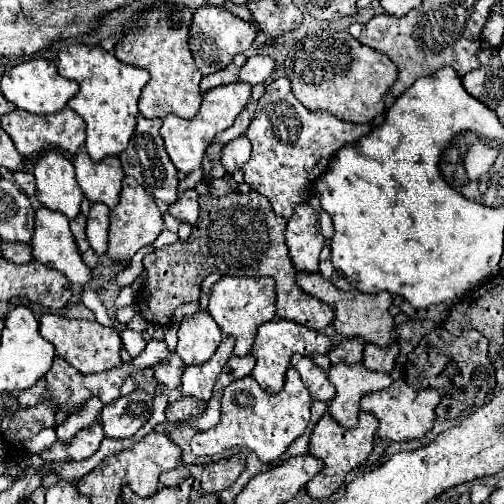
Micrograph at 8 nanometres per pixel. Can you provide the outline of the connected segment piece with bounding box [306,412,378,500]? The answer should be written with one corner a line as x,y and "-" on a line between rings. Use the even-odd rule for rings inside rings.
326,412
314,432
312,432
312,438
310,438
310,454
324,460
324,468
322,472
318,472
316,478
312,478
308,484
306,484
306,490
312,498
316,500
324,500
328,496
332,496
340,484
344,482
346,474
350,470
354,470
356,466
360,466
372,452
372,446
374,446
374,434
376,434
376,428
378,428
378,420
374,414
370,412
360,412
360,418
358,418
358,424
354,428
342,428
340,424
336,424
336,420

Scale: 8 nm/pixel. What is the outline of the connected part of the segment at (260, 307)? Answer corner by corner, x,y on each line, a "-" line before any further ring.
222,276
210,294
208,312
224,334
234,336
234,340
236,340
234,354
246,356
252,350
252,342
256,338
258,326
264,322
270,322
276,316
274,302
276,302
276,292
274,292
274,280
272,278
266,278
266,276
262,276
262,278

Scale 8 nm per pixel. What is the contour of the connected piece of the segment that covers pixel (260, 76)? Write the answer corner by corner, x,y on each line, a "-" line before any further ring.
250,56
240,70
240,80
250,82
252,86
264,84
274,70
276,70
276,64
270,56

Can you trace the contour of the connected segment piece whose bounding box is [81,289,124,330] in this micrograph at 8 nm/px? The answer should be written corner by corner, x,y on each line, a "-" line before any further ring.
91,289
83,290
81,292
81,303
94,313
95,320
98,323
103,326
112,326
112,328
116,328
116,330
122,330
124,326
110,322
110,317
106,313
105,306
97,296
96,292

